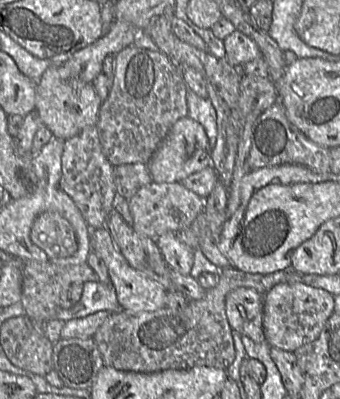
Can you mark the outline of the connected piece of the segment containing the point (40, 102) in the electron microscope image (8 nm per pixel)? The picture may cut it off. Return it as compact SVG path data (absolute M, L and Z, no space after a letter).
M51 64L36 83L35 109L41 123L55 138L69 139L80 133L85 127L97 125L101 99L92 83L73 77L62 78L61 64Z

